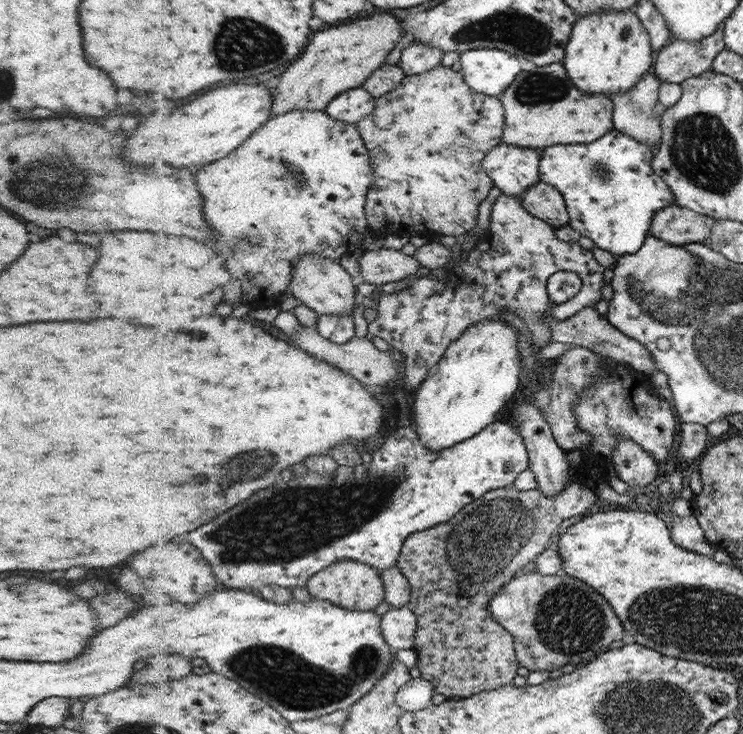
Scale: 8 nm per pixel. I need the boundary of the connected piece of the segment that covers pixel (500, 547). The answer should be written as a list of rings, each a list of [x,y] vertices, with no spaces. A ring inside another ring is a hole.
[[[571,481],[562,493],[558,496],[552,496],[552,498],[548,498],[546,494],[537,489],[526,491],[513,490],[511,487],[496,489],[464,506],[456,516],[452,517],[452,520],[434,525],[432,528],[418,533],[412,533],[404,541],[403,552],[399,558],[399,567],[410,580],[411,593],[407,607],[414,612],[417,618],[415,643],[412,648],[417,654],[415,666],[420,669],[421,677],[434,685],[435,694],[444,695],[446,698],[460,696],[461,699],[468,699],[480,692],[499,689],[504,684],[512,684],[512,680],[516,678],[516,670],[519,670],[516,656],[514,656],[514,646],[512,646],[513,634],[500,625],[499,622],[496,622],[490,611],[490,602],[496,596],[496,593],[500,592],[500,589],[504,588],[504,585],[508,584],[508,581],[512,580],[512,577],[518,574],[526,564],[534,561],[540,553],[550,547],[552,534],[557,532],[558,527],[562,522],[565,522],[566,518],[589,514],[594,504],[596,504],[596,500],[597,495],[588,486]]]

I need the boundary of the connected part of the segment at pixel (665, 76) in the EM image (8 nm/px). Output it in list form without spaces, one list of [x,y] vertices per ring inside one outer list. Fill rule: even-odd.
[[[722,26],[701,41],[672,40],[656,56],[652,72],[661,82],[682,84],[689,78],[710,71],[716,54],[725,47]]]

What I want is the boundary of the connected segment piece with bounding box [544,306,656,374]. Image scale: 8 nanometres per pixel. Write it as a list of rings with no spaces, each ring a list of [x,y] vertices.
[[[595,306],[592,309],[580,310],[574,317],[566,320],[556,320],[550,312],[544,318],[544,323],[550,327],[552,332],[552,342],[562,342],[573,345],[573,347],[588,348],[602,357],[614,358],[618,362],[626,362],[636,370],[641,370],[642,373],[653,374],[656,369],[654,358],[645,350],[638,341],[622,334],[618,328],[612,326],[606,317],[598,314]]]

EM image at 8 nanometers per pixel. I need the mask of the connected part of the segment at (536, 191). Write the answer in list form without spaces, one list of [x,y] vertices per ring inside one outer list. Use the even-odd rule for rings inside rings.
[[[539,180],[526,193],[522,193],[519,200],[535,218],[546,220],[554,228],[570,225],[563,193],[556,190],[551,183]]]

